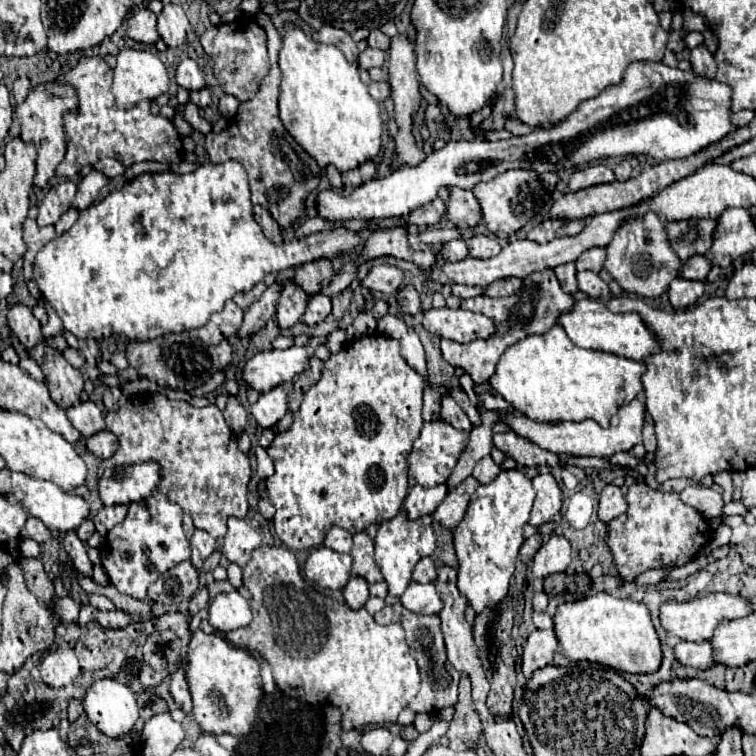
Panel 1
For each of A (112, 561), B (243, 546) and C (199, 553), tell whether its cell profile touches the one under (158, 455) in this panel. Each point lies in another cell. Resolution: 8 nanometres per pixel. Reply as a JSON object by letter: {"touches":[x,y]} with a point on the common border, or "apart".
{"A":{"touches":[171,501]},"B":{"touches":[227,525]},"C":{"touches":[209,534]}}

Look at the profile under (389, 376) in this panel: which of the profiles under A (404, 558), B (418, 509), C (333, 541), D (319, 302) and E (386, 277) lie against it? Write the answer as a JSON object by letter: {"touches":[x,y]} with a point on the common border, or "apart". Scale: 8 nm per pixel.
{"A":{"touches":[391,517]},"B":{"touches":[405,497]},"C":{"touches":[340,527]},"D":"apart","E":"apart"}

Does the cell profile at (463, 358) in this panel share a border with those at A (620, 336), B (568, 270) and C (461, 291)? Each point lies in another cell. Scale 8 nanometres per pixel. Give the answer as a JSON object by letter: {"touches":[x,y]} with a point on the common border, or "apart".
{"A":{"touches":[566,312]},"B":{"touches":[559,283]},"C":{"touches":[473,297]}}

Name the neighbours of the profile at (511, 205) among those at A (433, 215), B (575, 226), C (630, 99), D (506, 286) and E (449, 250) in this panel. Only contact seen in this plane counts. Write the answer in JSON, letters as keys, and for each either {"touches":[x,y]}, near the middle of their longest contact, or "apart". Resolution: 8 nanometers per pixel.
{"A":"apart","B":"apart","C":{"touches":[506,171]},"D":"apart","E":"apart"}

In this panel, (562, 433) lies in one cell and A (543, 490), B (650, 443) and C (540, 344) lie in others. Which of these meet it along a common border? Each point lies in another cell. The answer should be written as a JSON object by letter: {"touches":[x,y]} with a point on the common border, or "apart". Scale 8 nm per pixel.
{"A":"apart","B":{"touches":[641,432]},"C":{"touches":[563,421]}}

